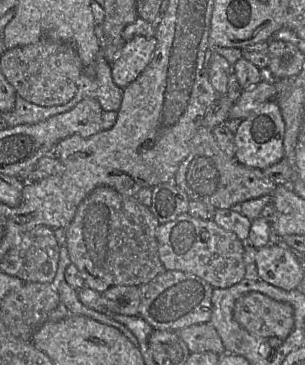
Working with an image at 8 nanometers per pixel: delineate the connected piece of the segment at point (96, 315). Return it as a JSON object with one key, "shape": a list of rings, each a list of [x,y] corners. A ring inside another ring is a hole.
{"shape":[[[57,270],[57,273],[55,275],[55,278],[51,282],[51,285],[58,292],[60,296],[61,304],[63,304],[71,314],[84,315],[100,323],[116,328],[125,337],[127,337],[135,346],[139,348],[139,343],[137,338],[124,325],[122,325],[121,323],[115,321],[114,319],[110,318],[109,316],[101,312],[86,307],[80,301],[77,290],[71,287],[66,282],[64,270]]]}

